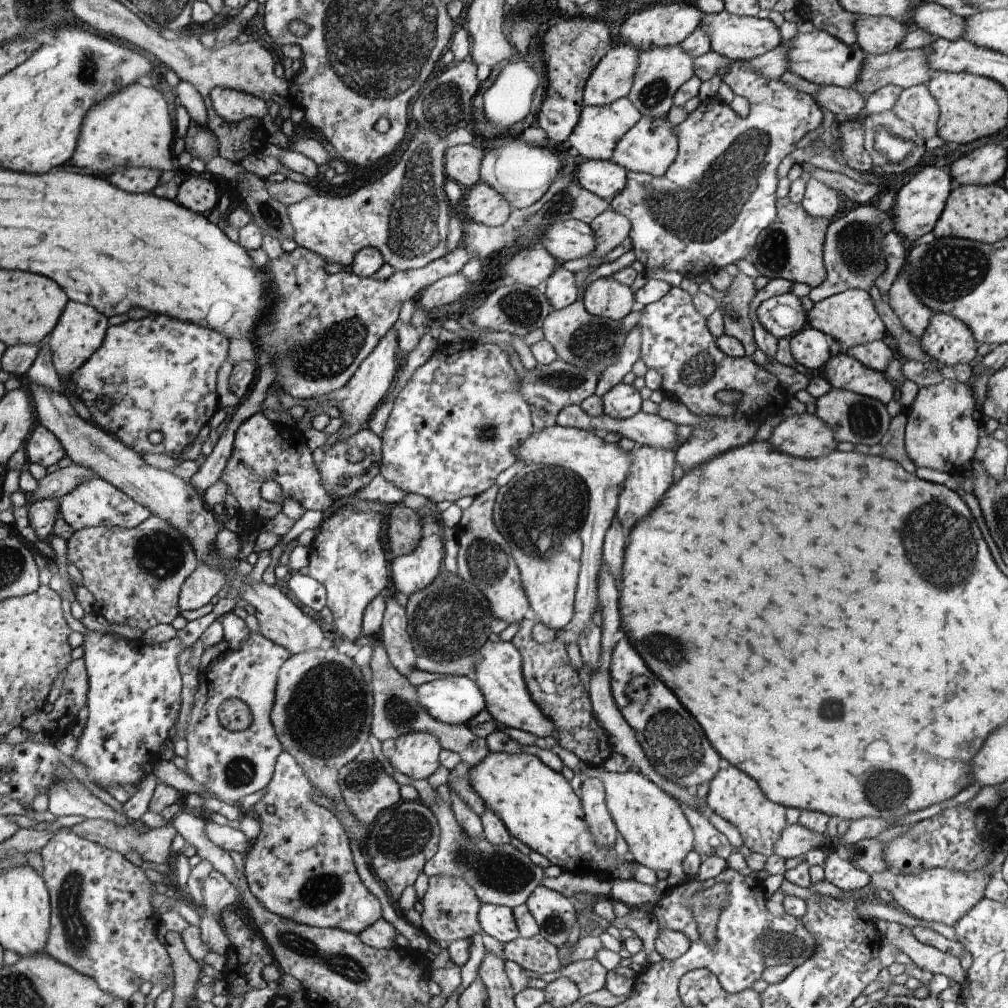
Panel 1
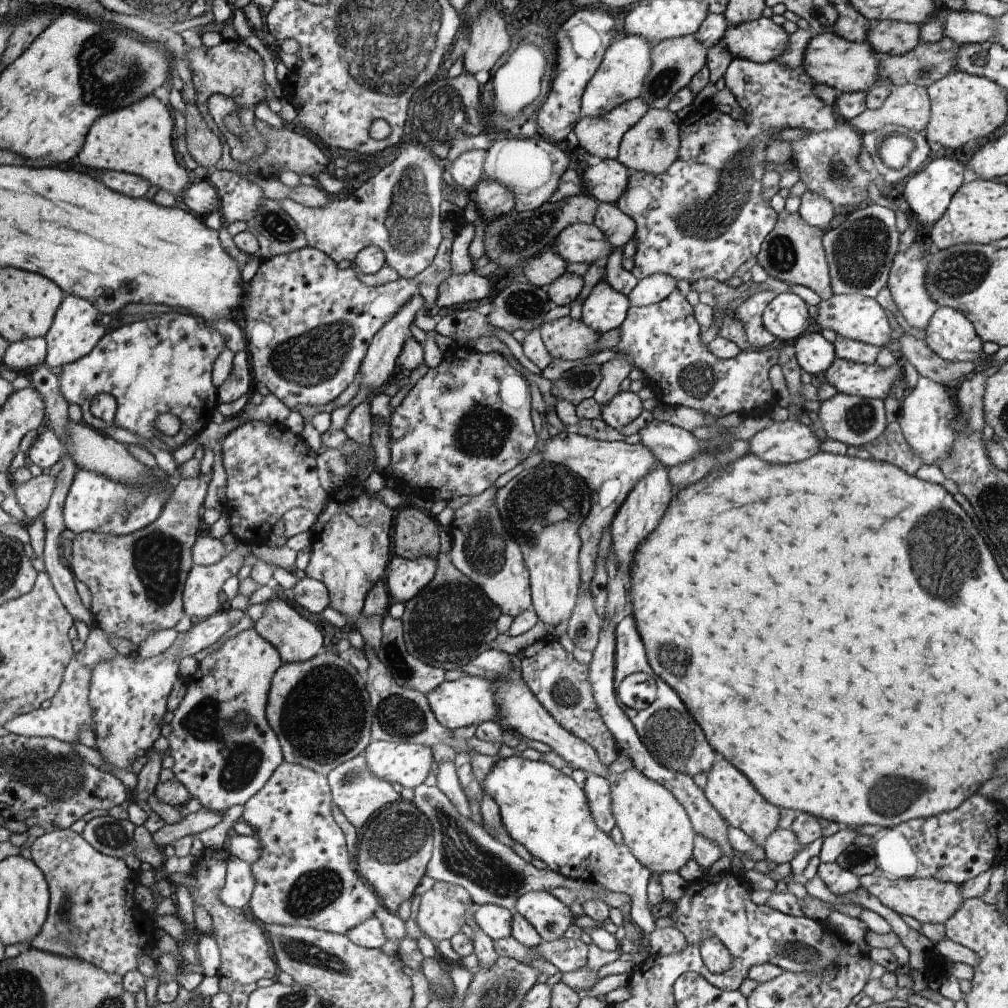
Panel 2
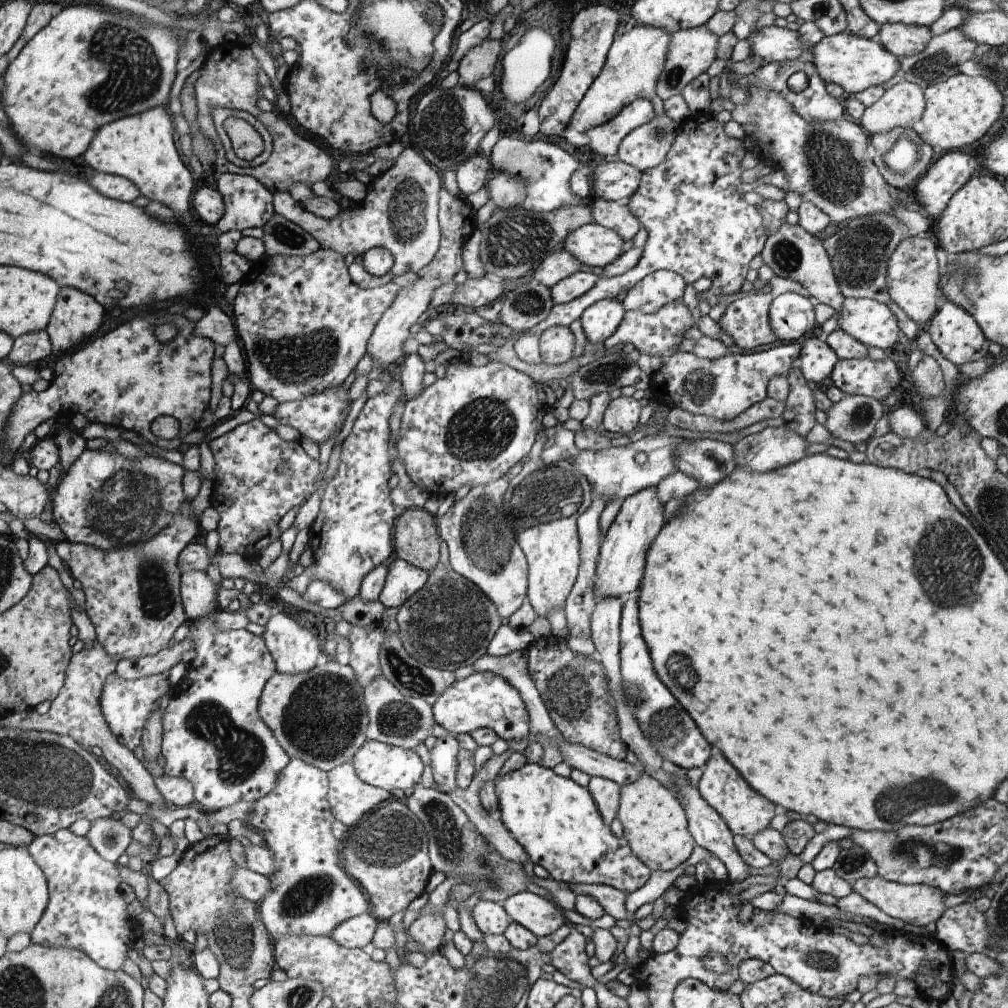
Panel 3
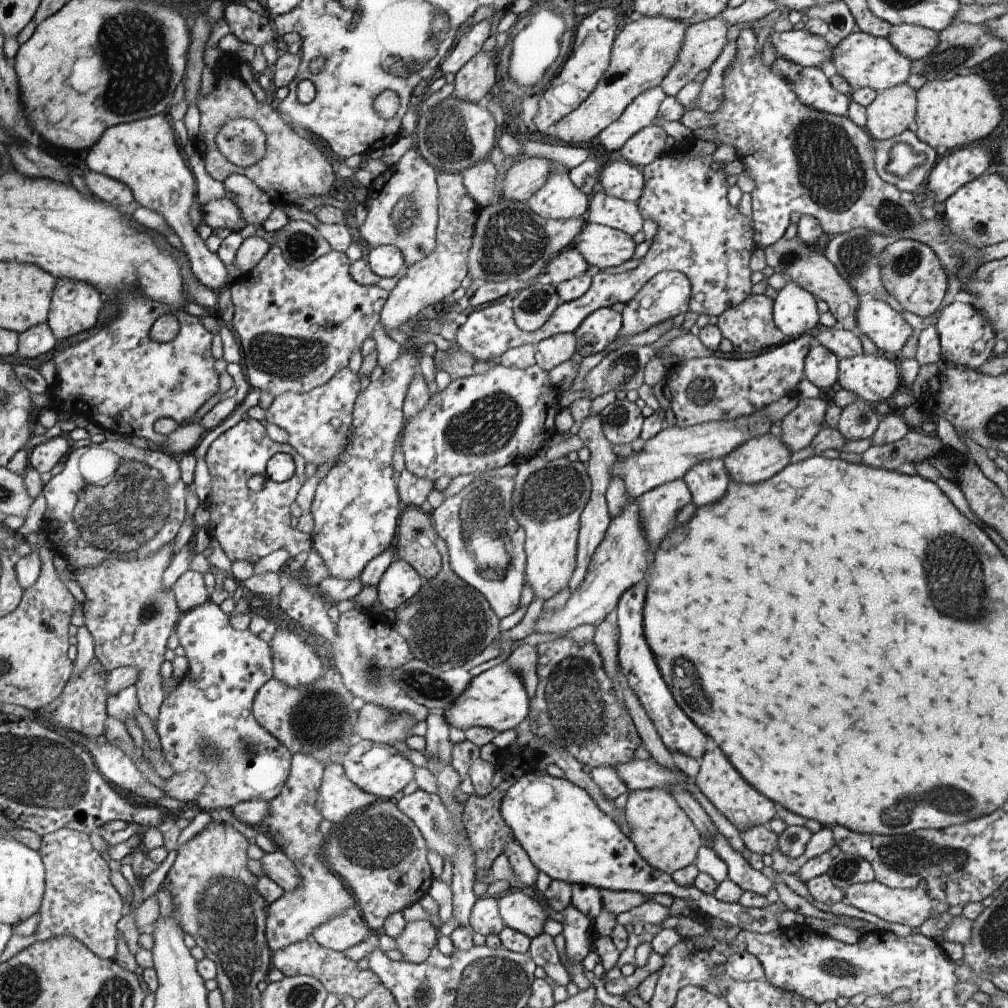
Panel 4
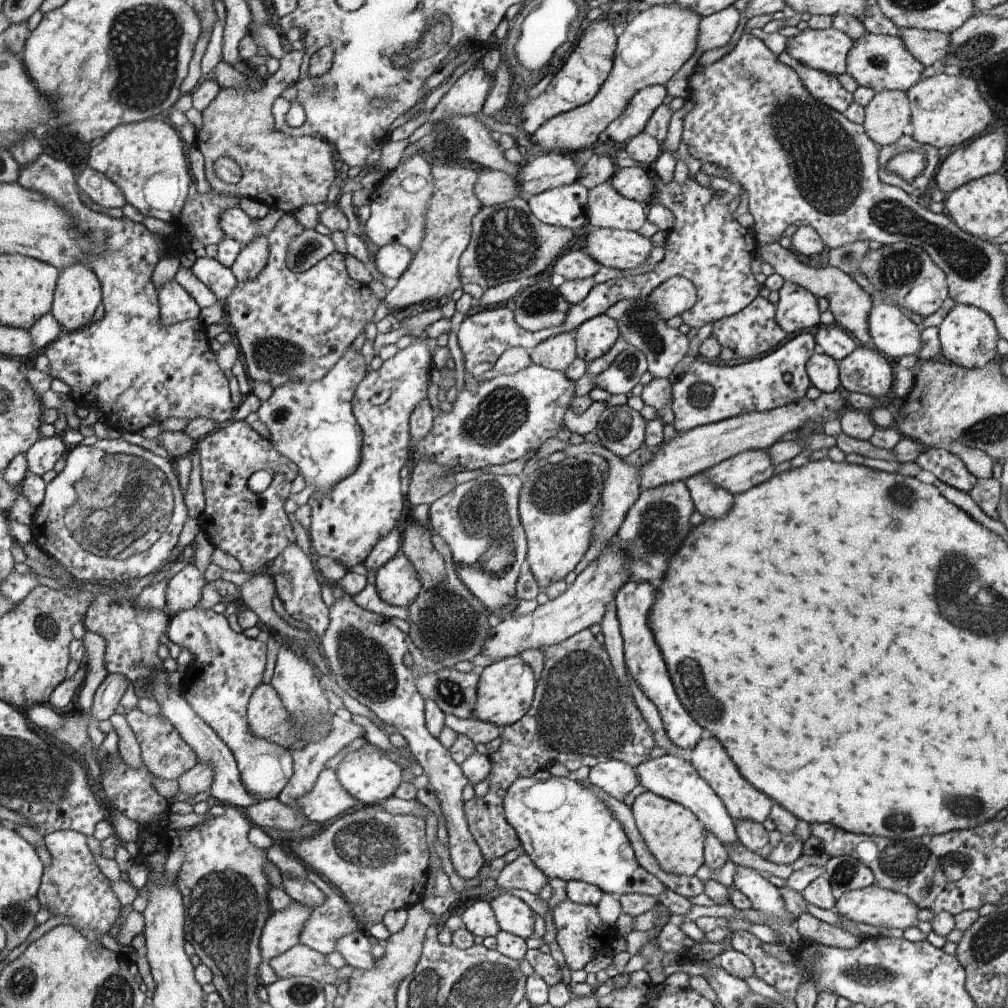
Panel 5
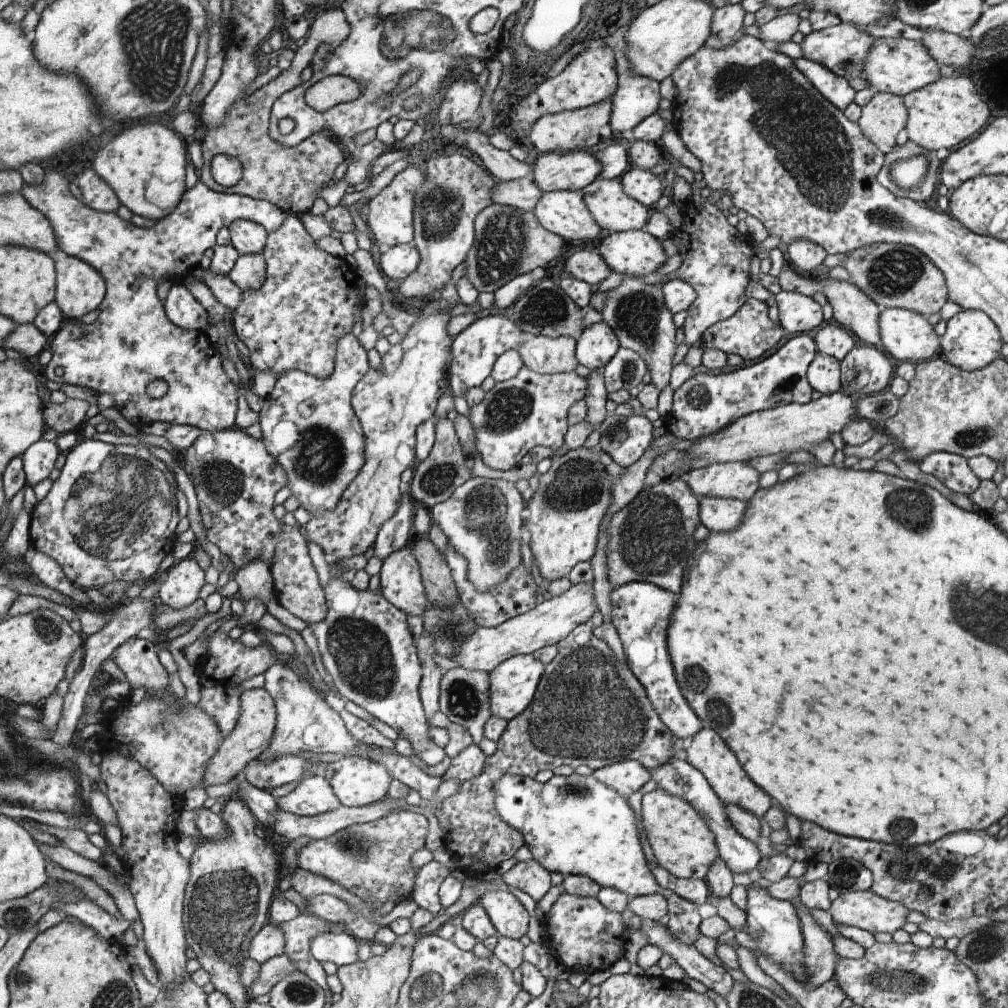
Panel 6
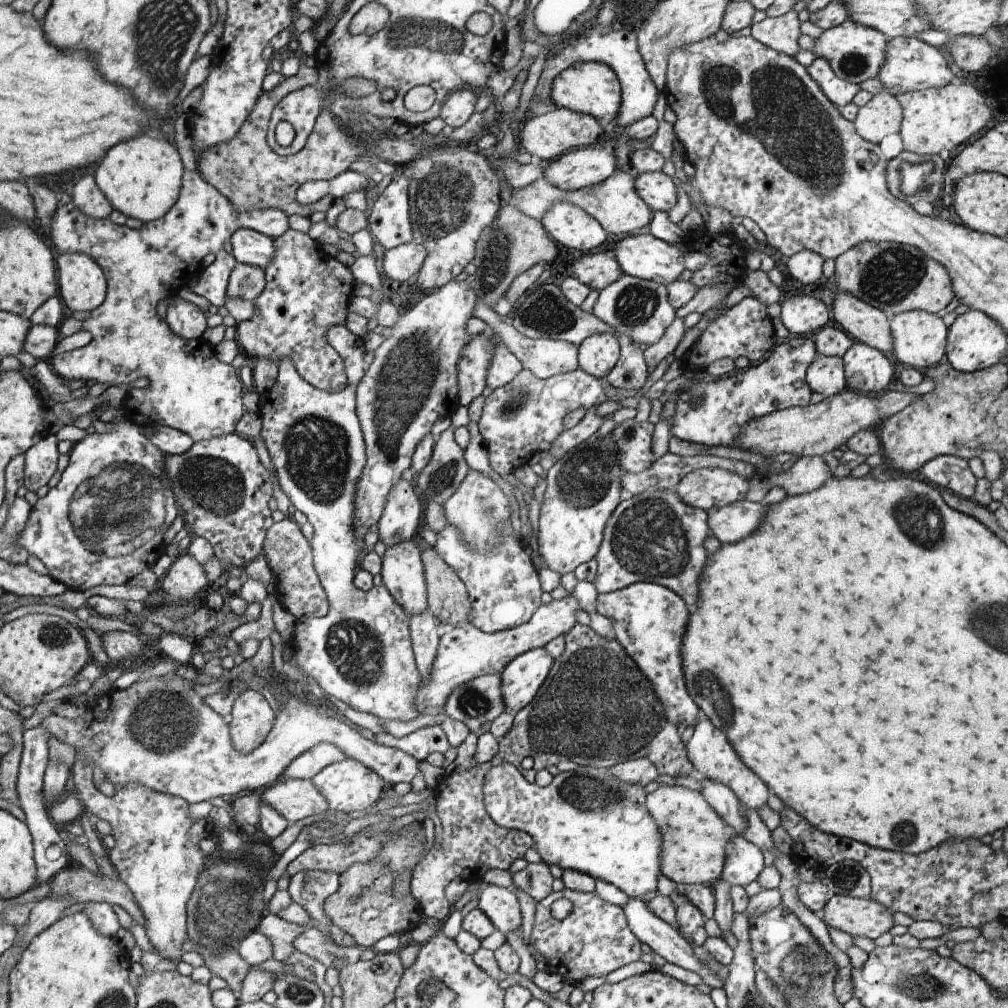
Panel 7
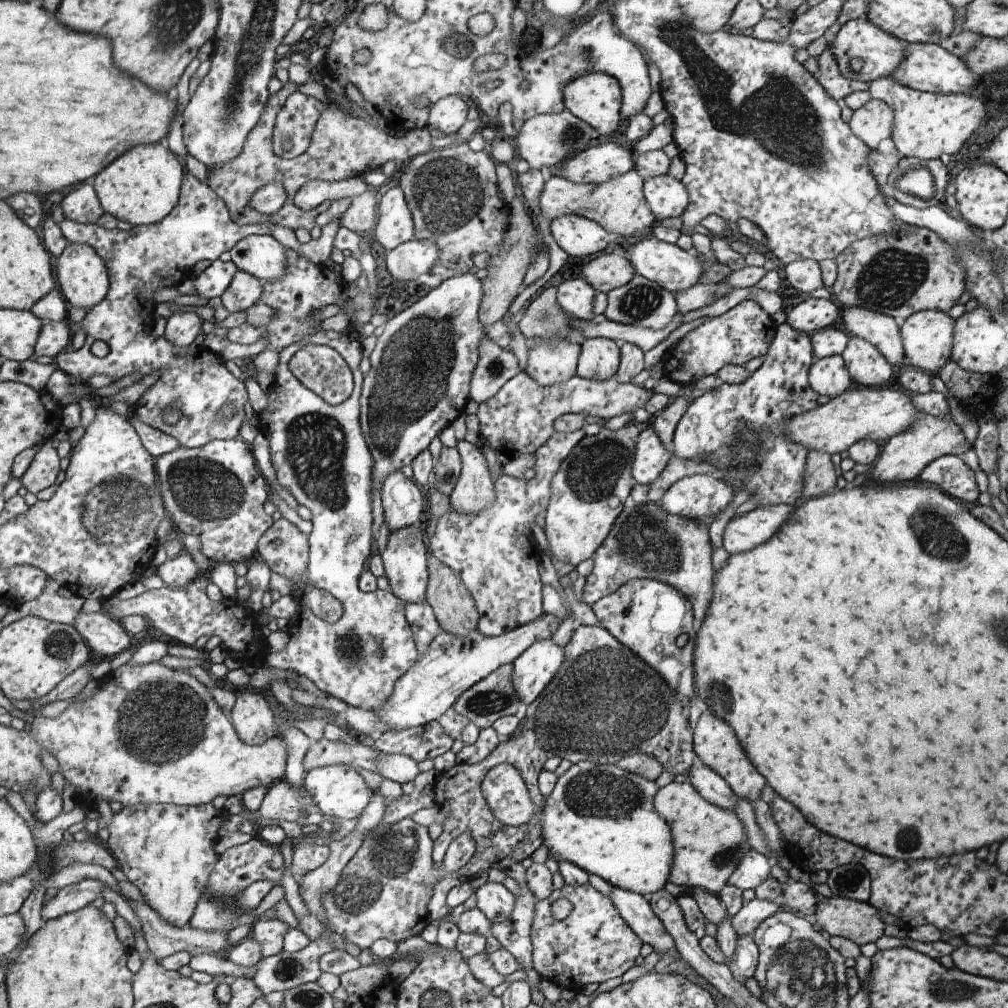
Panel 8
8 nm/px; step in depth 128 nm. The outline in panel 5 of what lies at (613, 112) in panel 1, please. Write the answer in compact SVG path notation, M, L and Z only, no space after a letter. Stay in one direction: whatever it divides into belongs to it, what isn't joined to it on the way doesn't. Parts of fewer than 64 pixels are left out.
M652 85L636 93L621 116L605 129L608 140L622 144L644 132L649 118L660 108L666 94L664 85Z

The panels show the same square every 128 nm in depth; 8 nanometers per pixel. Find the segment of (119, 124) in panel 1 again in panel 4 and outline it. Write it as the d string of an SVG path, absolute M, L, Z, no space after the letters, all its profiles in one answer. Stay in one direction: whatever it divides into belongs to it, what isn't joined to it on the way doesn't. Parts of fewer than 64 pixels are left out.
M165 114L112 126L110 130L106 130L106 138L98 140L97 144L93 145L94 150L88 152L86 164L90 171L110 174L110 178L118 178L120 182L126 183L140 206L160 212L180 237L194 278L205 287L220 293L229 286L228 274L218 253L211 252L206 247L190 218L190 208L194 196L197 195L196 182L190 172L191 168L186 166L180 154L174 133L175 130L168 124Z

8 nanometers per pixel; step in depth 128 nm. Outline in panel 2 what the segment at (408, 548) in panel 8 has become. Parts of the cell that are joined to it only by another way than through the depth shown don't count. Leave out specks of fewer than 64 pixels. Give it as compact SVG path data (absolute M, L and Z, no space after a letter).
M396 556L390 562L386 578L392 602L406 604L417 597L433 581L434 574L437 574L436 560L434 556L416 560Z

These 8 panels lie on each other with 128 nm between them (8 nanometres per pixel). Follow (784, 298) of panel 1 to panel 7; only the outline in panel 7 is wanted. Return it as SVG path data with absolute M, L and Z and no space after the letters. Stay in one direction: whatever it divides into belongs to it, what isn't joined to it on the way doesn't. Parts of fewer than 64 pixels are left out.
M800 295L786 298L781 306L782 323L792 334L814 335L830 324L828 306L814 297Z

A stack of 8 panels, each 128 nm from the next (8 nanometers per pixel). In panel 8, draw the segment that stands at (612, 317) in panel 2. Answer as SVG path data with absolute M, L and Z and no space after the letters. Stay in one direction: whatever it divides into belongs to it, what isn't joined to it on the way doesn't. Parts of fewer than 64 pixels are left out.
M604 337L586 339L581 344L577 374L582 378L605 381L616 376L620 364L620 344Z

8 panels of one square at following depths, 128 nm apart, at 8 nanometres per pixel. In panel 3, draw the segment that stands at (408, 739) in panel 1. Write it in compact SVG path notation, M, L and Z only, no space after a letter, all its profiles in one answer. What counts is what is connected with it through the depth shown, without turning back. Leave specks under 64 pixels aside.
M368 740L358 750L357 755L352 758L352 762L362 782L384 790L390 790L390 792L394 789L404 791L407 788L412 788L420 780L422 770L424 770L424 764L422 764L420 756L412 749L406 750L402 747L376 740Z

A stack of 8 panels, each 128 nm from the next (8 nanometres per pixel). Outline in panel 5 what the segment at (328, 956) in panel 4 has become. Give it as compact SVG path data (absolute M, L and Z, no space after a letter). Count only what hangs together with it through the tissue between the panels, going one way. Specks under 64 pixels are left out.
M300 943L268 963L280 979L312 977L323 987L334 986L338 980L338 969L330 965L326 955Z

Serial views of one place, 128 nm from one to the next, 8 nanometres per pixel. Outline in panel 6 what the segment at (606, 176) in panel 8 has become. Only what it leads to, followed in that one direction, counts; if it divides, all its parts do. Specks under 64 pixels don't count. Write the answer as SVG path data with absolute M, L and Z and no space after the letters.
M585 149L567 153L544 153L532 165L530 178L543 192L582 190L599 177L602 165Z

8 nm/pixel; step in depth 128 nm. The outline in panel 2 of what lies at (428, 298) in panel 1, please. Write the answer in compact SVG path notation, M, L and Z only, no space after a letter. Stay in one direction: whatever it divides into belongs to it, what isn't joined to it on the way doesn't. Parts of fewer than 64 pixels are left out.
M473 270L466 274L451 275L438 286L436 305L448 308L473 301L477 304L493 292L489 282L488 278L478 276Z

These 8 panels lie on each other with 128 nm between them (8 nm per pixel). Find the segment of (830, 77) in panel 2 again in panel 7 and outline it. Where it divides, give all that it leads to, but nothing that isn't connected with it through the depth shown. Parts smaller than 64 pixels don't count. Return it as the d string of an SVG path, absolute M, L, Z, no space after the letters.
M899 36L891 38L888 42L886 62L882 64L882 70L880 70L877 78L884 91L887 91L890 95L898 96L898 94L904 94L904 92L948 86L948 84L958 81L952 69L948 66L948 60L945 59L940 49L932 47L921 39Z

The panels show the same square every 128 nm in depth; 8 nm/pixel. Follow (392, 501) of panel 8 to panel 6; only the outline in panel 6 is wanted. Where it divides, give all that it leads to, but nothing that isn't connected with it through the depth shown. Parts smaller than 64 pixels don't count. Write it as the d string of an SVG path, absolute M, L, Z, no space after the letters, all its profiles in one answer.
M407 486L406 492L403 492L400 509L389 518L378 533L377 540L374 541L374 555L381 558L390 557L390 554L401 550L408 544L410 538L410 528L412 528L412 520L414 520L415 512L412 510L412 498L410 498Z

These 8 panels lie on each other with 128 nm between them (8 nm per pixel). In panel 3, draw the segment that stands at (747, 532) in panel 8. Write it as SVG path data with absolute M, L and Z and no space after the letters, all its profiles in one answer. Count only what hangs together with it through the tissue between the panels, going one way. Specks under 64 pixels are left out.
M690 440L677 452L677 471L697 479L703 492L720 484L735 468L732 444L720 440Z

